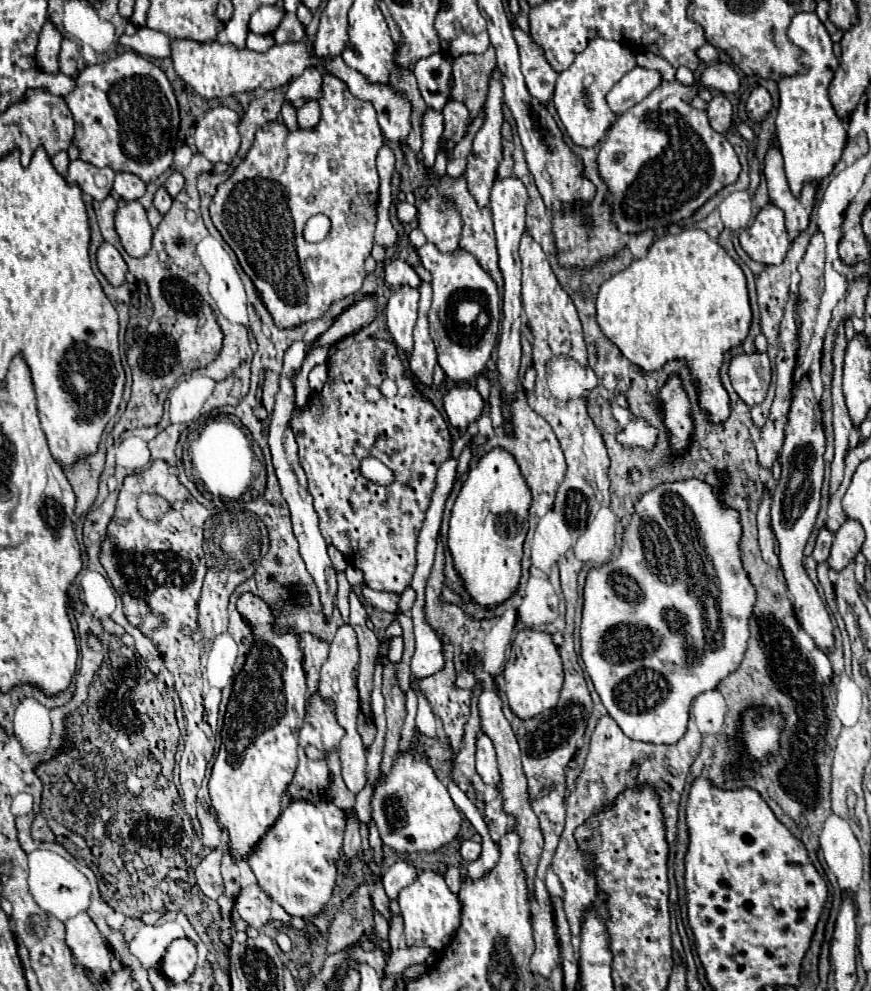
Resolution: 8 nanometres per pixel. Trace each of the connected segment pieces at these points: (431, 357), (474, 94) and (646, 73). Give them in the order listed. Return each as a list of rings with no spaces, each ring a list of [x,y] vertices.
[[[421,282],[421,300],[419,300],[419,320],[413,332],[413,340],[415,340],[415,348],[409,356],[409,366],[413,376],[425,384],[431,386],[433,380],[433,368],[437,366],[437,354],[435,354],[435,344],[429,336],[429,308],[431,308],[431,284],[429,282]]]
[[[489,46],[481,54],[463,54],[453,60],[453,100],[461,100],[471,110],[471,120],[481,112],[487,98],[487,82],[495,70],[495,48]]]
[[[633,68],[627,72],[607,94],[607,102],[611,110],[619,116],[631,106],[639,104],[643,98],[649,96],[651,90],[655,90],[661,82],[661,72],[659,70],[649,70],[649,68]]]

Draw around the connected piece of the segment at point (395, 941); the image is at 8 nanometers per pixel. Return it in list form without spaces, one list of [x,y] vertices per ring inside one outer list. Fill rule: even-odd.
[[[397,900],[391,902],[391,910],[393,910],[393,924],[389,928],[389,940],[391,940],[391,948],[397,950],[397,948],[405,948],[407,944],[403,942],[403,920],[401,920],[401,914],[399,914],[399,908],[397,908]]]

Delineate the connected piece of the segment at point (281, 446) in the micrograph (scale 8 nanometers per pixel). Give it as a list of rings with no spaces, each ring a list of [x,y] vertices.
[[[295,340],[287,350],[285,350],[285,358],[283,358],[283,370],[281,370],[281,378],[279,378],[279,392],[275,396],[275,408],[273,408],[273,416],[271,416],[271,424],[269,424],[269,450],[273,456],[273,466],[279,478],[279,486],[281,486],[281,494],[285,498],[285,502],[289,504],[291,510],[291,520],[293,520],[293,532],[295,538],[299,542],[301,548],[301,558],[307,564],[309,574],[313,576],[319,592],[321,592],[321,602],[323,602],[323,612],[329,618],[333,604],[335,604],[335,592],[337,592],[337,578],[335,578],[335,570],[331,566],[331,560],[327,556],[327,544],[325,538],[321,536],[319,524],[317,524],[317,514],[313,508],[313,498],[309,494],[307,488],[307,478],[303,474],[303,466],[299,466],[299,454],[297,454],[297,442],[295,442],[295,434],[291,434],[291,414],[295,410],[295,384],[289,380],[291,372],[299,370],[303,366],[303,360],[307,356],[307,348],[309,344],[303,340]]]

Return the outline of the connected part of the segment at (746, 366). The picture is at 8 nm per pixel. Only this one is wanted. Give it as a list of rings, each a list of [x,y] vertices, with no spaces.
[[[741,354],[731,360],[729,376],[735,392],[747,406],[761,404],[771,382],[771,366],[767,354]]]

